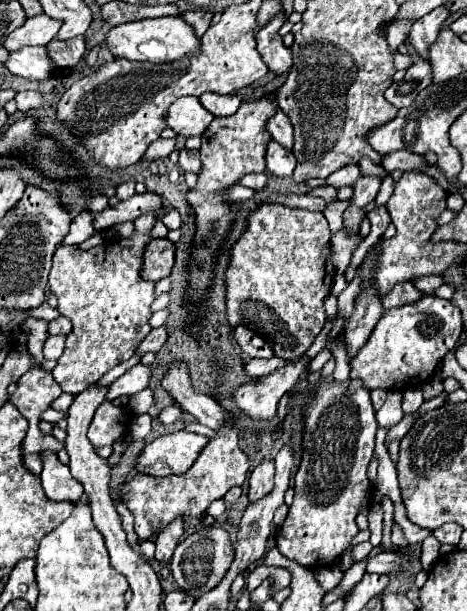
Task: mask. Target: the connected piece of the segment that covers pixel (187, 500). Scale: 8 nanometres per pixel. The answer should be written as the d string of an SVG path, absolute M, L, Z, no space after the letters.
M219 430L219 434L215 434L201 450L199 458L195 460L189 472L165 478L137 474L123 484L119 502L127 504L127 508L135 516L137 536L141 540L147 540L151 534L159 534L159 530L163 530L163 526L167 526L177 516L191 516L191 518L201 516L213 500L223 498L229 488L241 486L245 482L247 470L249 470L249 458L239 448L239 438L235 430Z

